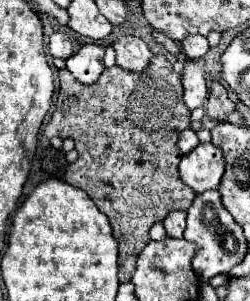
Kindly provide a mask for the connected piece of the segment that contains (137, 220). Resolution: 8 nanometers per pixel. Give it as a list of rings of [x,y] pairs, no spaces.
[[[156,56],[154,64],[138,76],[124,72],[118,66],[104,70],[96,84],[82,84],[74,80],[66,70],[60,70],[60,94],[56,100],[56,112],[52,114],[44,136],[72,138],[76,142],[78,160],[68,166],[64,180],[76,188],[86,190],[92,202],[108,216],[118,240],[118,280],[128,282],[136,268],[138,252],[150,242],[148,230],[152,224],[162,222],[172,210],[188,210],[196,192],[182,184],[178,176],[178,162],[182,152],[178,148],[178,136],[190,126],[190,110],[182,100],[182,82],[172,72],[172,64],[164,56]]]

